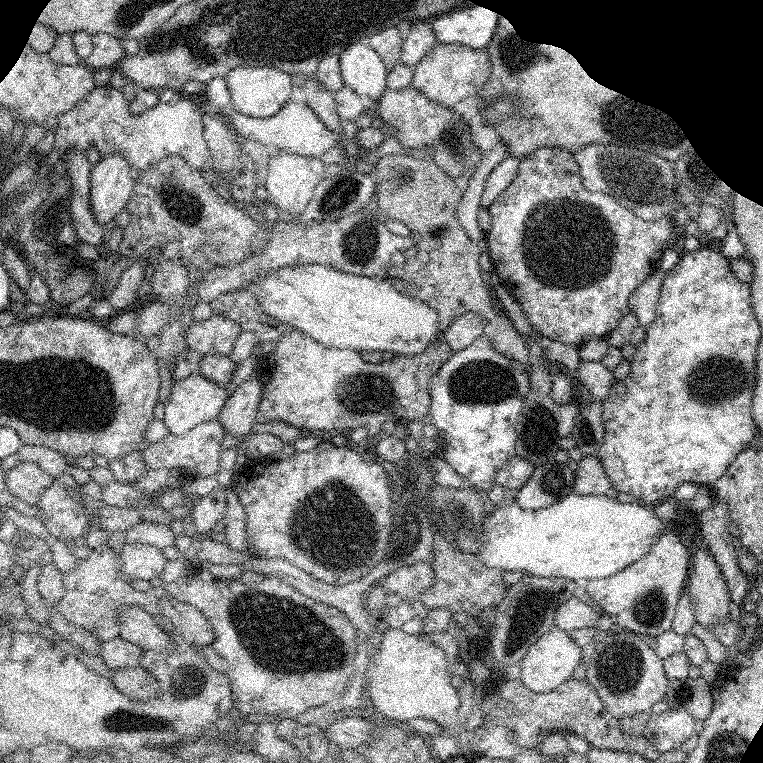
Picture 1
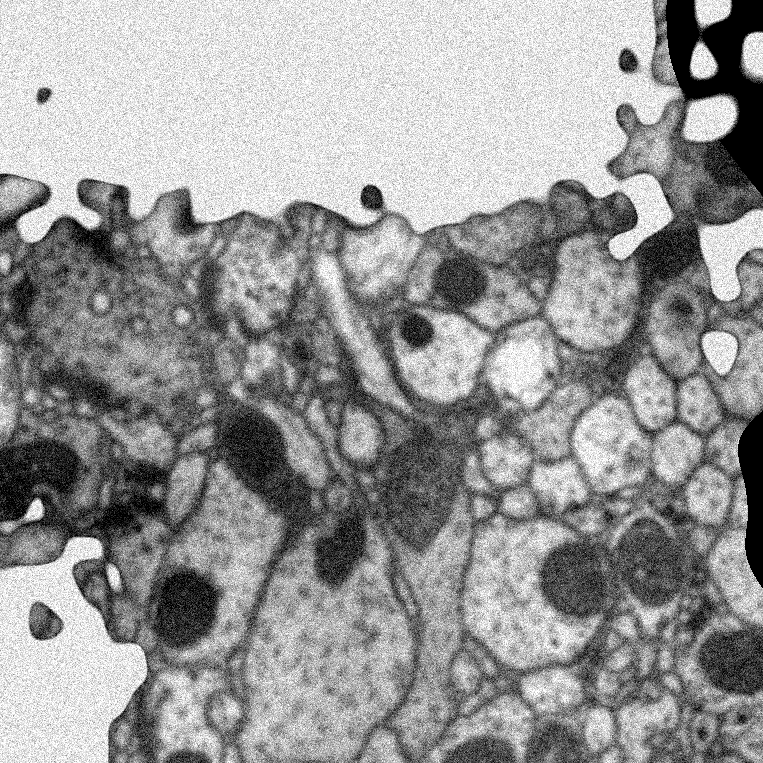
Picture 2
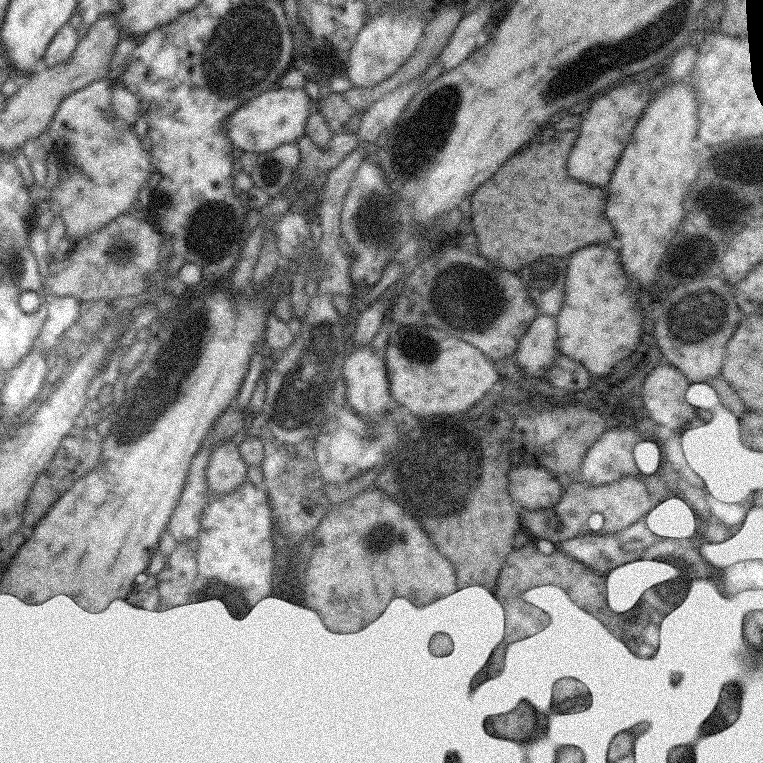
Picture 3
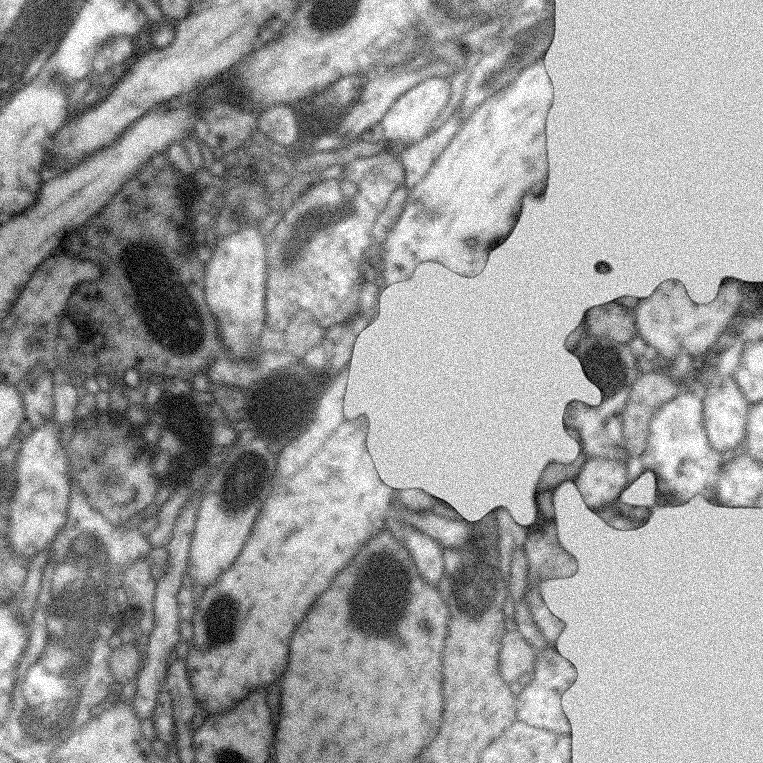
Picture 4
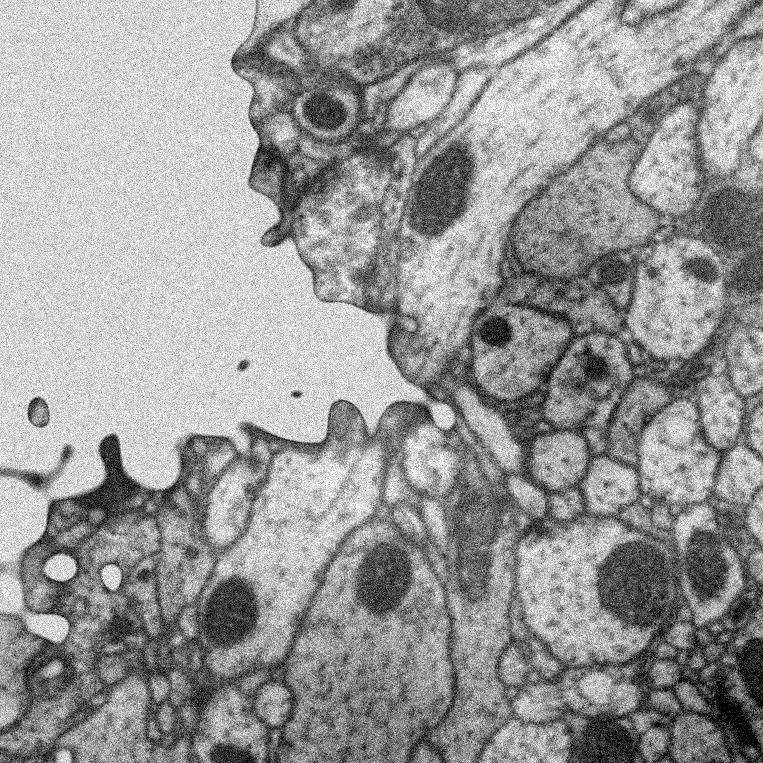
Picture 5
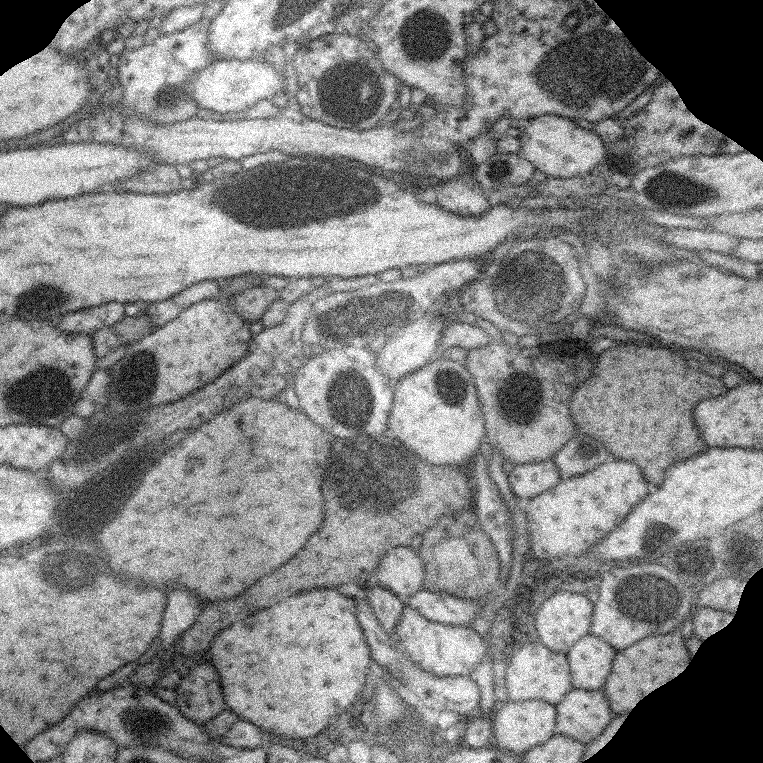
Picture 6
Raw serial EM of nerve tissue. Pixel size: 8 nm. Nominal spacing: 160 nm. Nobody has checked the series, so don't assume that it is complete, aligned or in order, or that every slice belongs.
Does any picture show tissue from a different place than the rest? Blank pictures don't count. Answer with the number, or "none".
1

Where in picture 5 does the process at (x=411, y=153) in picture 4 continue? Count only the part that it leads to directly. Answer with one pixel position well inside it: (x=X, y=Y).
(x=470, y=84)

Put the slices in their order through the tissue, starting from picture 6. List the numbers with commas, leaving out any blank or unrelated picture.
6, 3, 2, 5, 4

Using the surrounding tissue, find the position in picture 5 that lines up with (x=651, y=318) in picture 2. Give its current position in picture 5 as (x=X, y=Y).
(x=717, y=332)

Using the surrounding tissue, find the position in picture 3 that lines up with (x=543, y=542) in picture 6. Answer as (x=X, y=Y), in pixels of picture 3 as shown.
(x=592, y=362)

